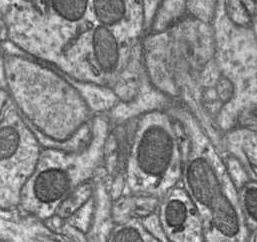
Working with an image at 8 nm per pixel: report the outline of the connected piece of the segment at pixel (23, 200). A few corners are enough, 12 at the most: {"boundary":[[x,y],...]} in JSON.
{"boundary":[[89,120],[78,152],[42,148],[19,208],[44,221],[103,166],[112,126]]}

